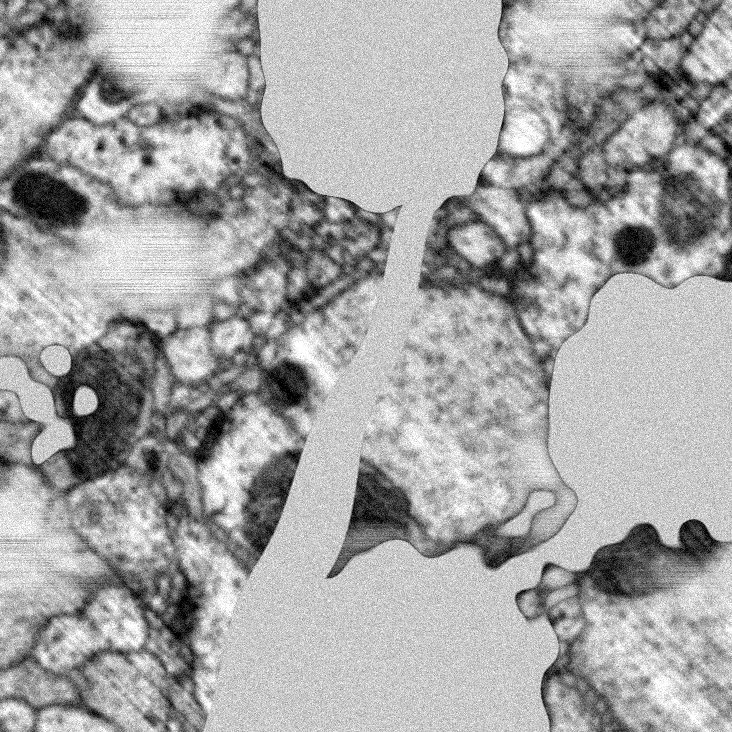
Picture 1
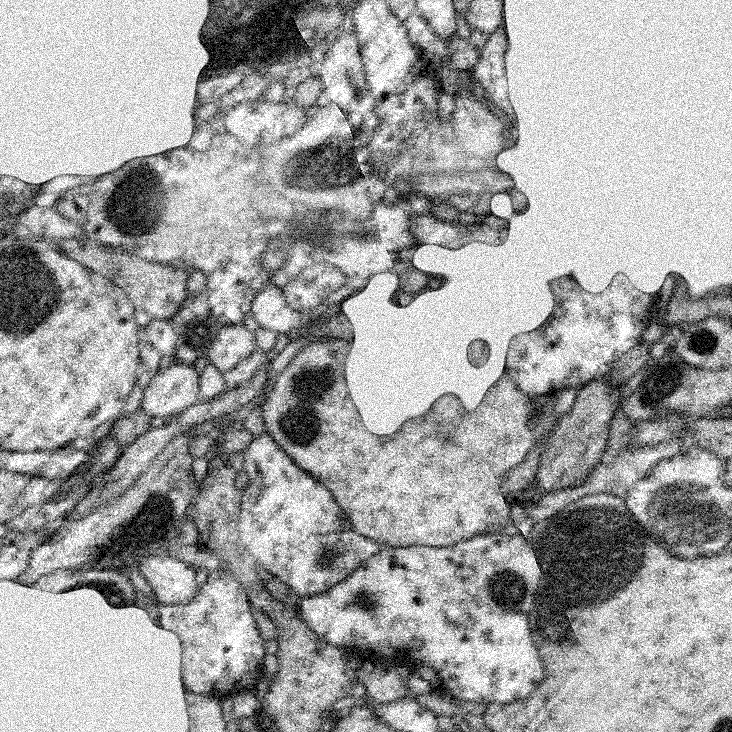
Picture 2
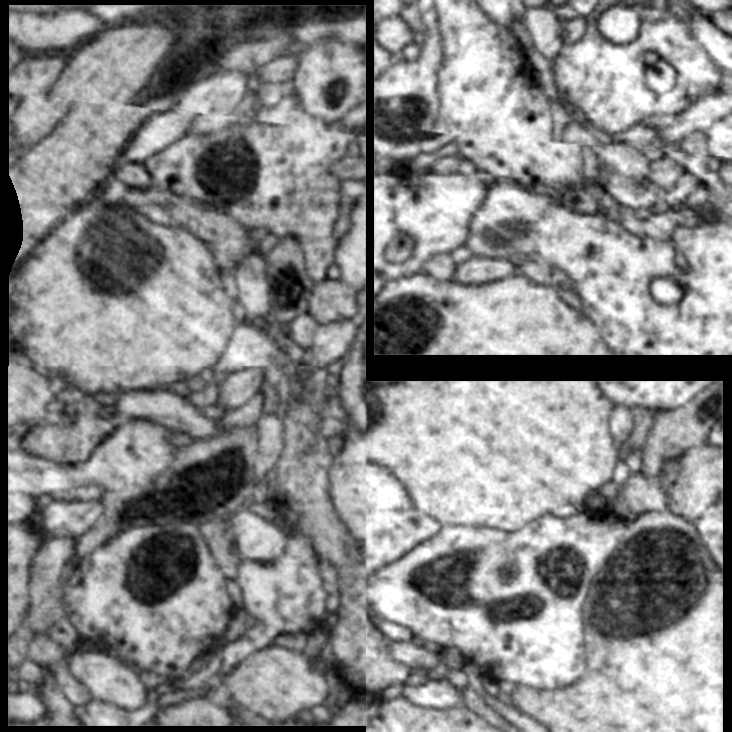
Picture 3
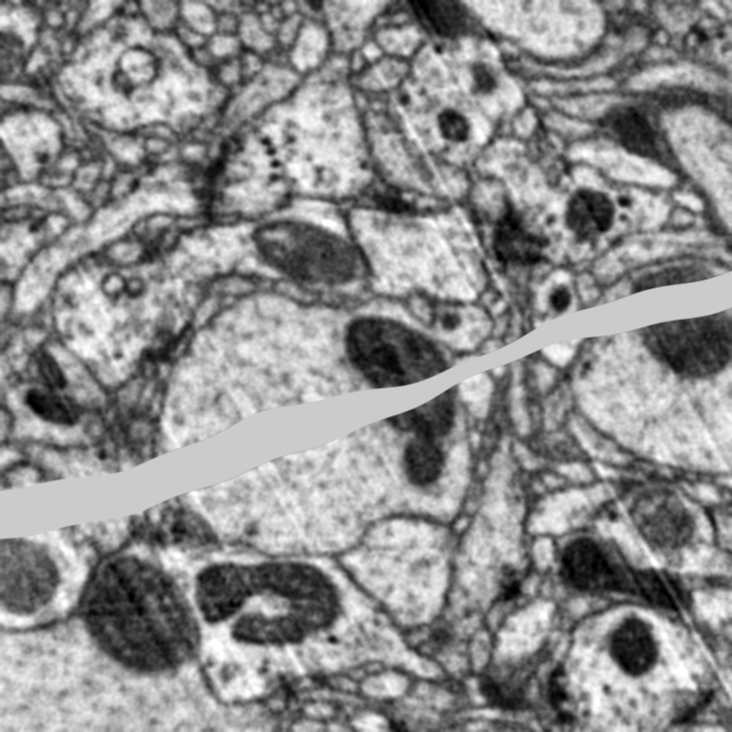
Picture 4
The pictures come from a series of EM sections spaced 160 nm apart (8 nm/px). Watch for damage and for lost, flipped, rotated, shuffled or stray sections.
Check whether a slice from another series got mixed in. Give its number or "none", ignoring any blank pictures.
none

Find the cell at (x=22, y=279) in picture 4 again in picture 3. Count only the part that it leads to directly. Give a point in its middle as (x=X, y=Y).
(x=615, y=154)

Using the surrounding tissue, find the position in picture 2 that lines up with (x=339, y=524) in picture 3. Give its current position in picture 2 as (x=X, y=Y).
(x=257, y=572)

